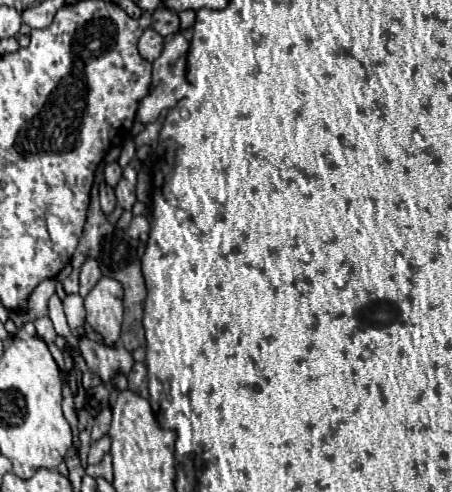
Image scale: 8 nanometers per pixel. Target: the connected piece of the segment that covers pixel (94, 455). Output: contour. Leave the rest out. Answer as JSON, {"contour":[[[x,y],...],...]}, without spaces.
{"contour":[[[105,435],[100,440],[93,442],[87,458],[88,464],[98,464],[106,453],[110,451],[111,439],[109,435]]]}

